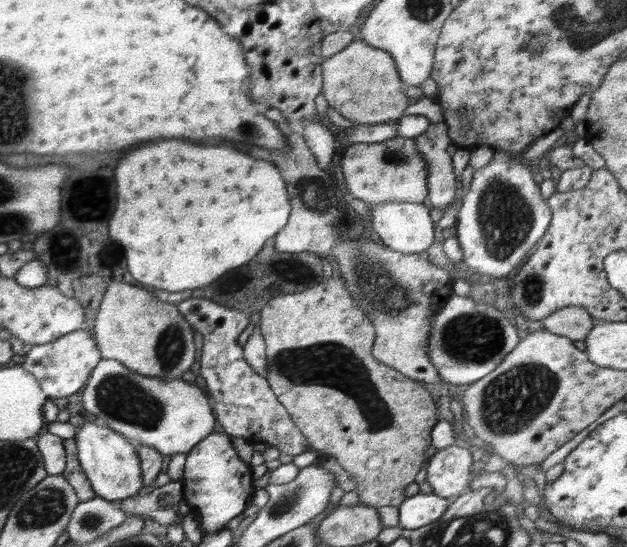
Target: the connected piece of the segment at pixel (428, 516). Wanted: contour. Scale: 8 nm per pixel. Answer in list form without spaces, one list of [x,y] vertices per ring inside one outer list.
[[[416,494],[406,497],[398,507],[399,526],[416,529],[438,520],[448,508],[448,500],[436,494]]]

